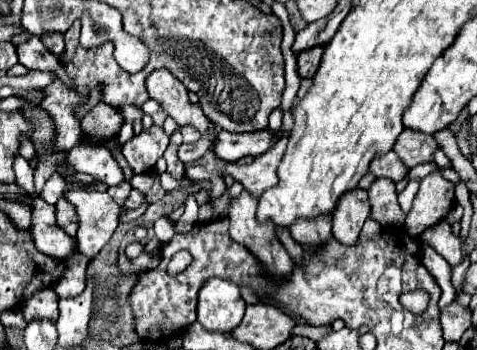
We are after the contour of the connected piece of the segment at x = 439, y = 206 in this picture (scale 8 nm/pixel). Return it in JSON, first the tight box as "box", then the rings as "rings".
{"box":[405,170,455,236],"rings":[[[439,170],[431,172],[421,180],[421,188],[405,220],[405,230],[411,236],[419,236],[427,228],[441,222],[453,204],[455,204],[455,184],[445,180]]]}

